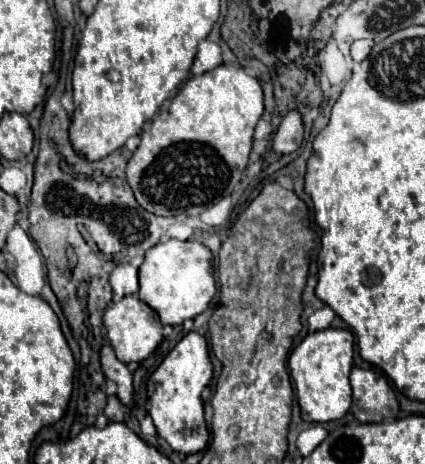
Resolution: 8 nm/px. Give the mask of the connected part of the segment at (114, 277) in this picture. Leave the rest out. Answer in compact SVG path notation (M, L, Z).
M119 264L111 272L111 288L113 288L113 294L117 294L117 296L135 294L139 290L137 268L133 268L131 264Z

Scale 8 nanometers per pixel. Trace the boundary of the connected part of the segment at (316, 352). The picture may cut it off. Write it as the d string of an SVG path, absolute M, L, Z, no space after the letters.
M327 328L311 332L289 356L289 370L297 388L297 400L301 416L307 422L329 422L339 420L351 408L351 386L349 372L353 368L353 344L355 336L351 330Z

